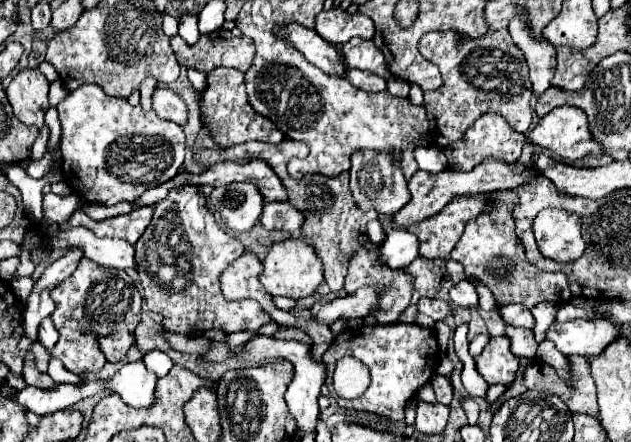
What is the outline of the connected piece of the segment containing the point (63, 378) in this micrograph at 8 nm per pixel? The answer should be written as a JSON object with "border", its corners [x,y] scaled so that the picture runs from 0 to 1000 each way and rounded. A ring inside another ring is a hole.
{"border":[[[81,810],[81,824],[78,824],[74,846],[78,846],[87,864],[109,864],[109,869],[128,869],[128,864],[132,864],[125,851],[106,842],[106,837],[100,833],[100,824],[97,824],[90,810]]]}

